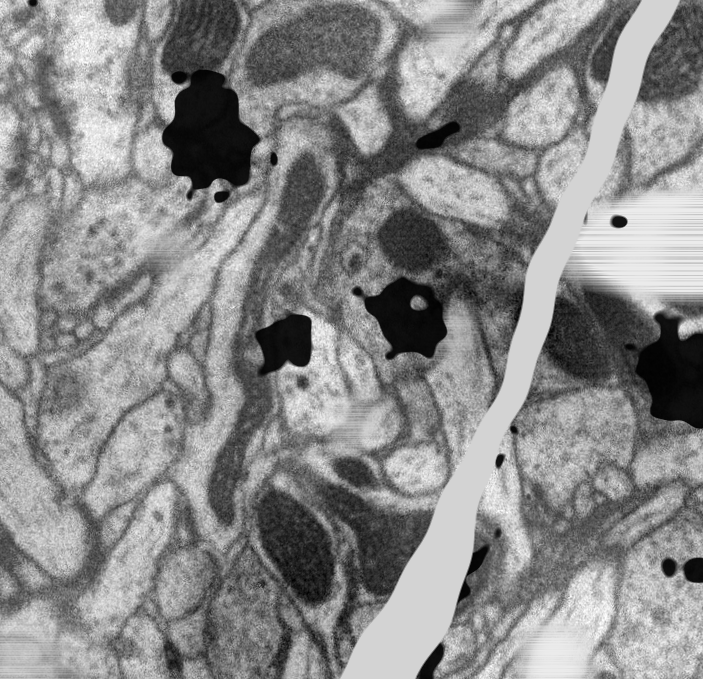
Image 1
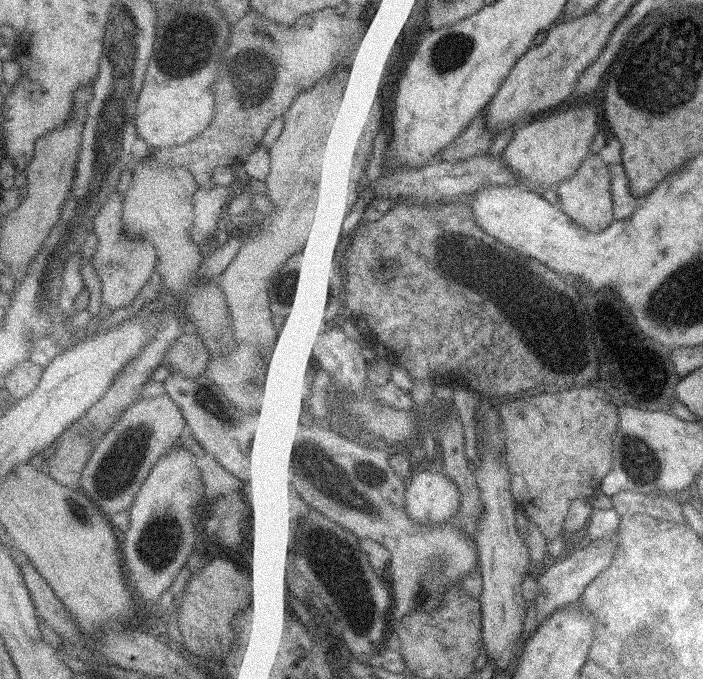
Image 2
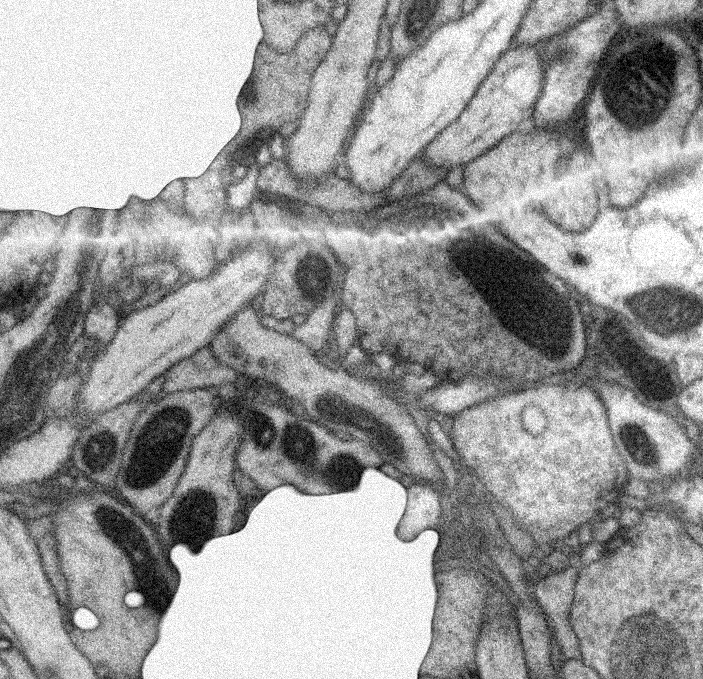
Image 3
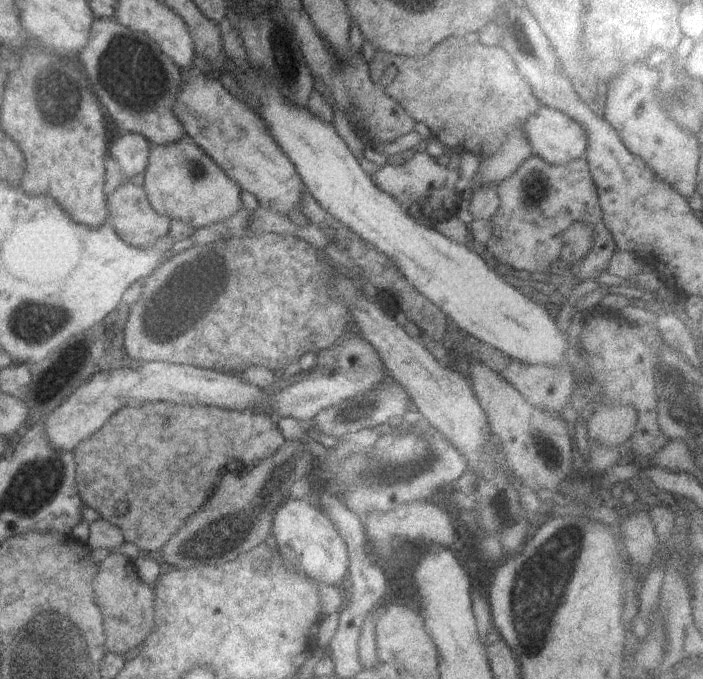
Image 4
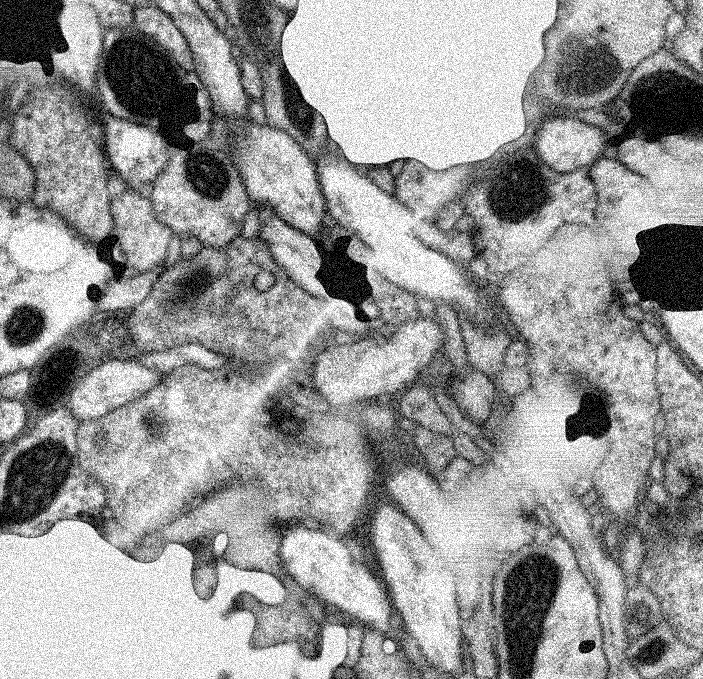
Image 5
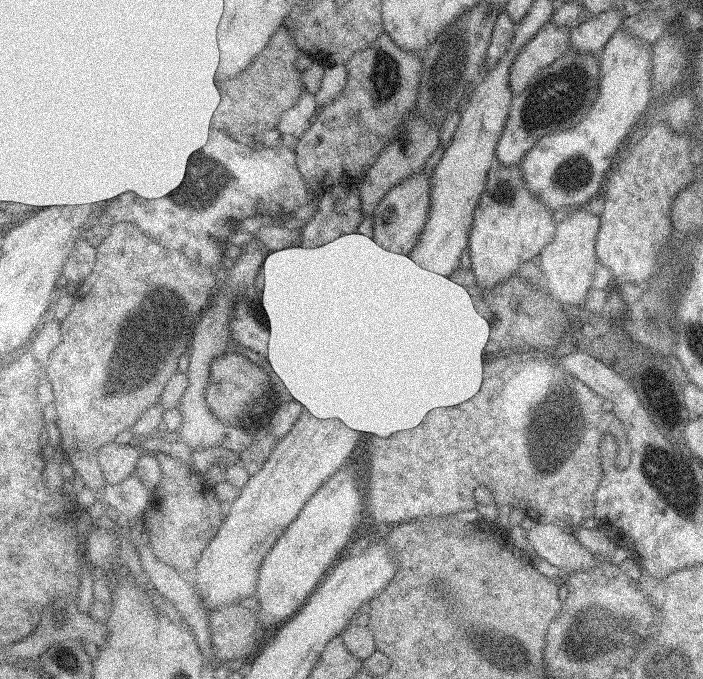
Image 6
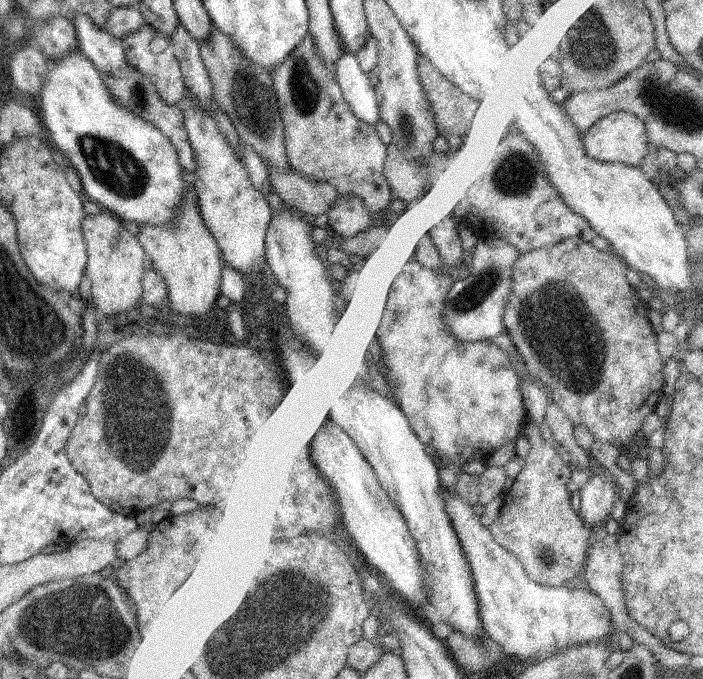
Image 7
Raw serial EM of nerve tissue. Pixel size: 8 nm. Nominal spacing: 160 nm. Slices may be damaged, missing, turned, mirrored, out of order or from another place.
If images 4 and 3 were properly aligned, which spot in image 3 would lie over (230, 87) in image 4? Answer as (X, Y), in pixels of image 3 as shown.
(466, 88)

